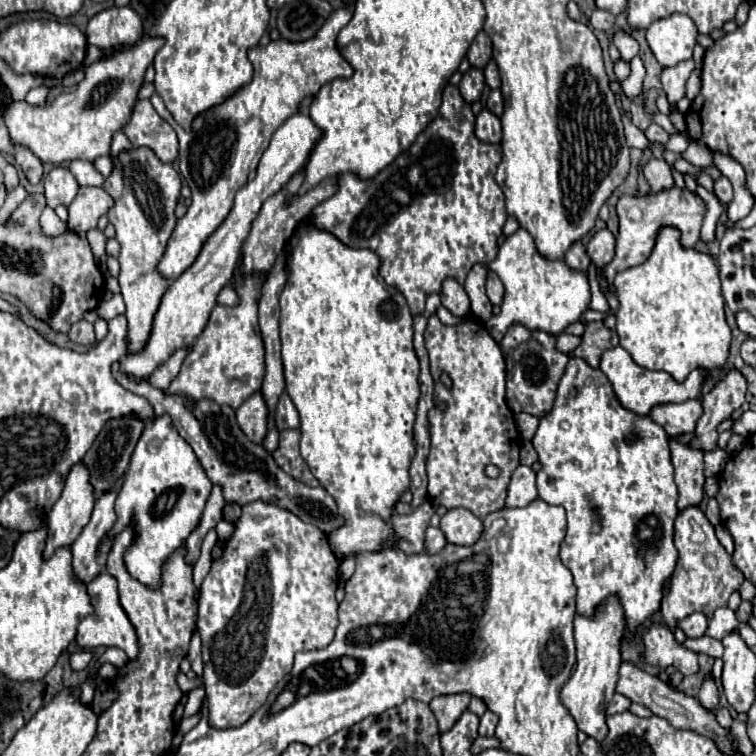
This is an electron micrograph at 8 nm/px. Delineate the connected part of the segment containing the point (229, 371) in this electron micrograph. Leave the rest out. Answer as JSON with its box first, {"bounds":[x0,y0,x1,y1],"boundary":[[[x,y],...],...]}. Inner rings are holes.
{"bounds":[164,275,264,409],"boundary":[[[262,275],[246,277],[236,293],[240,295],[240,305],[222,307],[216,305],[208,319],[208,325],[200,337],[192,343],[180,373],[172,379],[164,393],[188,395],[192,399],[212,399],[220,405],[238,409],[250,395],[262,389],[264,379],[264,347],[258,327],[258,297],[264,285]]]}

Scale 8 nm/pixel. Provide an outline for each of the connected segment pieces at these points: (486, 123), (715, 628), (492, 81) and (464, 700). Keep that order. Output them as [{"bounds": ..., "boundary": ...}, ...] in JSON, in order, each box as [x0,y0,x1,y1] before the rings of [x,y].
[{"bounds":[474,109,502,143],"boundary":[[[482,109],[482,113],[476,117],[476,125],[474,125],[474,131],[476,131],[476,137],[484,143],[500,143],[502,139],[502,125],[500,125],[500,119],[488,111],[488,109]]]},{"bounds":[706,607,738,639],"boundary":[[[724,607],[722,611],[714,613],[714,619],[708,623],[706,635],[712,639],[724,639],[736,625],[738,625],[736,615],[728,607]]]},{"bounds":[484,61,500,89],"boundary":[[[490,61],[486,67],[484,67],[484,77],[486,77],[486,85],[492,87],[492,89],[498,89],[500,87],[500,75],[498,75],[498,67],[494,61]]]},{"bounds":[430,693,470,733],"boundary":[[[466,693],[434,697],[430,701],[430,709],[438,721],[438,731],[444,733],[444,731],[452,729],[454,723],[460,719],[460,715],[468,709],[468,703],[470,703],[470,695],[466,695]]]}]

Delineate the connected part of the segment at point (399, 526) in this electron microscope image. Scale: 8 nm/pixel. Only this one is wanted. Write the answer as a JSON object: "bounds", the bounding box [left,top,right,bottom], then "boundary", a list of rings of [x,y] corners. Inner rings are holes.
{"bounds":[390,503,435,555],"boundary":[[[424,503],[410,515],[398,515],[394,513],[390,517],[390,525],[394,527],[398,535],[396,547],[402,549],[406,555],[416,555],[424,551],[424,533],[428,529],[428,521],[435,514],[432,503]]]}

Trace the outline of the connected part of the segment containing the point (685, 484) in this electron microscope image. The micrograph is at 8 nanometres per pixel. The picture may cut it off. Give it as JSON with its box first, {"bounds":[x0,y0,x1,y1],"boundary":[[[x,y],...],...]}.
{"bounds":[670,439,704,509],"boundary":[[[670,439],[674,479],[678,485],[678,509],[700,505],[704,495],[704,453]]]}

